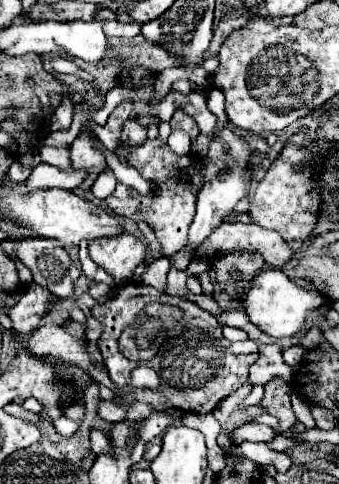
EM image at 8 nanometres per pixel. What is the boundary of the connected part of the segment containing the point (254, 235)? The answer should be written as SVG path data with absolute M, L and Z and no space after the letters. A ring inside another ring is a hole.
M221 223L217 229L213 229L213 233L203 243L199 243L193 249L193 259L199 257L205 261L211 261L227 253L251 253L251 255L259 253L265 259L265 263L273 267L283 267L293 257L287 243L275 231L267 231L255 223Z

